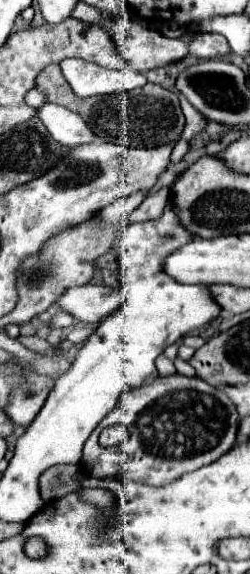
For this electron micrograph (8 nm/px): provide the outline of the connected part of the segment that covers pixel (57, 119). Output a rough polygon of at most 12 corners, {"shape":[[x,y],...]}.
{"shape":[[46,103],[38,117],[56,141],[94,141],[78,113]]}

